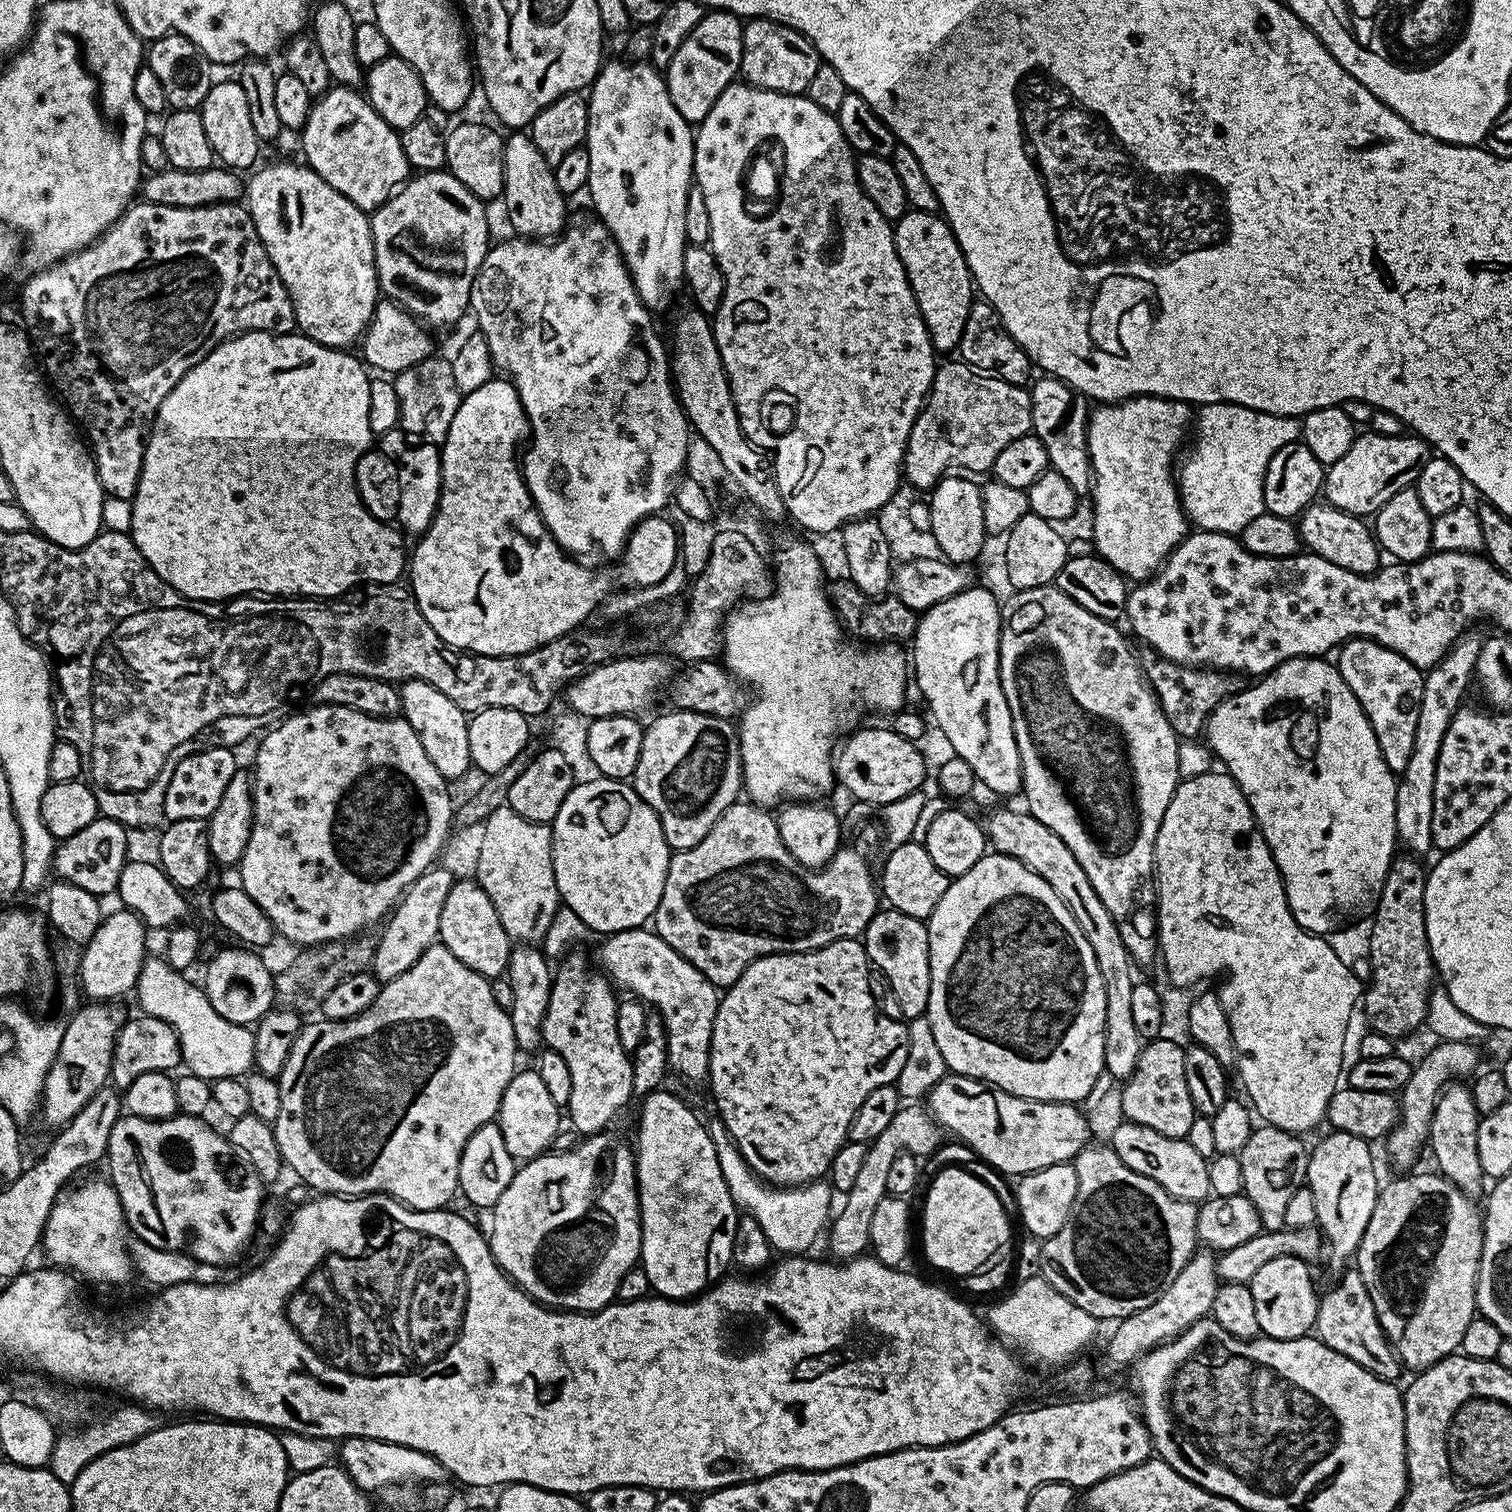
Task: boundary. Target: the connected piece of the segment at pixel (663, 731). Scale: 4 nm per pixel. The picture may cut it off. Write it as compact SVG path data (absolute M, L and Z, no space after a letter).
M668 710L665 716L658 717L652 725L644 728L642 754L638 754L634 787L650 810L654 810L669 849L689 848L702 842L721 814L731 804L737 803L739 796L736 795L741 795L743 779L740 737L737 725L732 720L723 720L710 714Z

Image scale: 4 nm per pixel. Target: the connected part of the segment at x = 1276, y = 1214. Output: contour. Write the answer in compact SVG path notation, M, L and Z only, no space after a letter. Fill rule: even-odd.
M1271 1126L1253 1127L1246 1146L1238 1153L1240 1180L1244 1183L1243 1195L1254 1202L1260 1215L1260 1227L1266 1232L1277 1232L1285 1227L1283 1215L1294 1192L1308 1179L1309 1145L1304 1145L1299 1135Z

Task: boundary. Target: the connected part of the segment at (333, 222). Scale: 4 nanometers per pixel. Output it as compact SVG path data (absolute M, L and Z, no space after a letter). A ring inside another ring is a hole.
M300 164L257 167L251 173L253 176L246 180L246 207L274 270L278 270L278 278L282 278L290 294L297 329L328 348L348 350L355 340L357 343L363 337L376 309L376 301L382 296L376 277L372 225L366 213L354 206L350 198L338 194L338 190L327 184L314 169Z

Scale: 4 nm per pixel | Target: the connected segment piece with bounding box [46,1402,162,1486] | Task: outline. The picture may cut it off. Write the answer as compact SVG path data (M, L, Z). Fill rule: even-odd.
M132 1402L125 1403L125 1405L125 1408L110 1413L105 1420L96 1418L83 1426L61 1431L57 1435L54 1450L50 1454L46 1467L54 1474L54 1478L58 1478L58 1482L71 1486L78 1478L78 1474L82 1474L82 1470L90 1466L90 1462L94 1462L94 1458L118 1446L132 1444L138 1438L150 1434L155 1428L161 1427L161 1417L153 1409L137 1406Z

